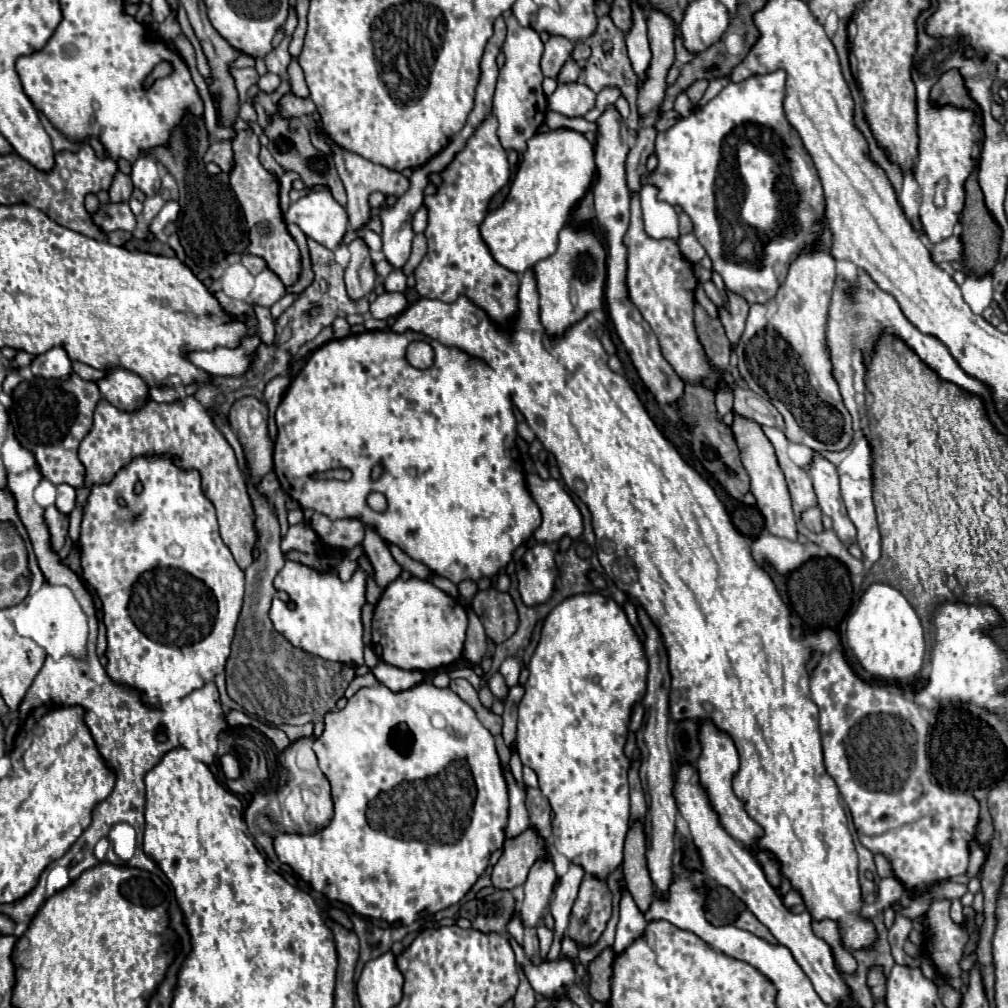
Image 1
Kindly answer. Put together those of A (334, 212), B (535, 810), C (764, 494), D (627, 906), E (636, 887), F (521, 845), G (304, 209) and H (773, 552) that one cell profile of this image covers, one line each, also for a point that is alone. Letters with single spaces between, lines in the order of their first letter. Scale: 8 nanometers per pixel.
A G
B
C
D
E
F
H

